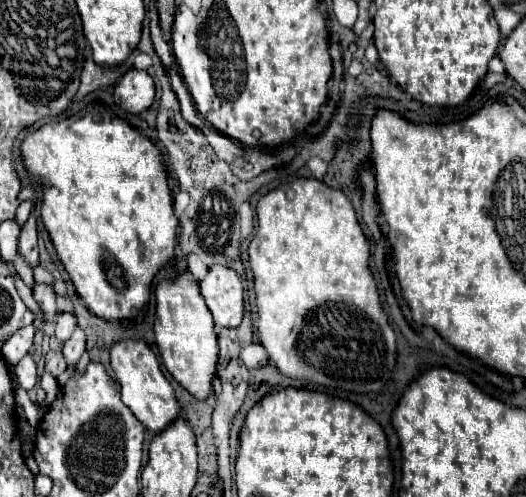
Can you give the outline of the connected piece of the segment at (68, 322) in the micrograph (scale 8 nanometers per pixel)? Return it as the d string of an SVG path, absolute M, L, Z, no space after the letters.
M59 314L57 326L55 326L55 336L57 336L59 344L65 344L71 338L75 326L77 326L77 322L75 322L73 314Z

